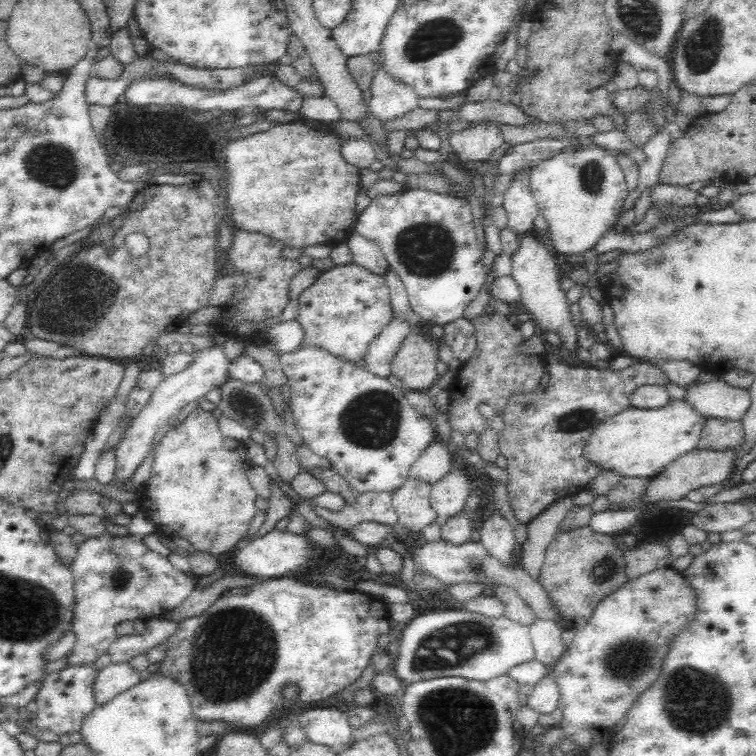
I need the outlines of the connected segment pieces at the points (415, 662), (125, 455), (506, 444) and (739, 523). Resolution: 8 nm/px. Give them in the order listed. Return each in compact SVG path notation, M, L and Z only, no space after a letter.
M434 608L430 612L420 612L404 628L400 640L400 650L394 659L394 673L399 680L402 680L404 687L411 686L420 680L431 680L441 676L459 676L468 680L486 681L489 678L507 673L510 668L535 660L535 647L529 626L516 624L502 615L498 618L484 616L464 610Z
M216 344L210 348L196 351L194 360L188 365L188 368L178 374L165 376L155 388L150 404L134 418L135 420L125 430L113 450L115 454L113 479L116 488L130 494L134 490L132 478L134 478L136 470L140 468L140 464L144 462L144 458L148 456L153 436L165 428L182 407L193 400L203 401L210 390L220 388L228 379L228 364L223 344Z
M637 360L633 365L620 370L608 368L584 368L569 366L558 361L550 361L551 379L546 386L538 383L529 391L514 391L509 394L508 400L501 410L499 417L504 422L504 428L498 430L498 448L507 462L507 490L510 506L516 518L524 524L534 520L538 514L548 506L558 502L561 498L573 496L586 489L587 484L600 470L591 462L581 458L581 450L592 429L602 420L623 411L629 406L629 398L634 389L647 384L666 386L667 378L649 362Z
M739 502L709 503L700 508L690 524L706 533L741 529L752 520L752 512Z

